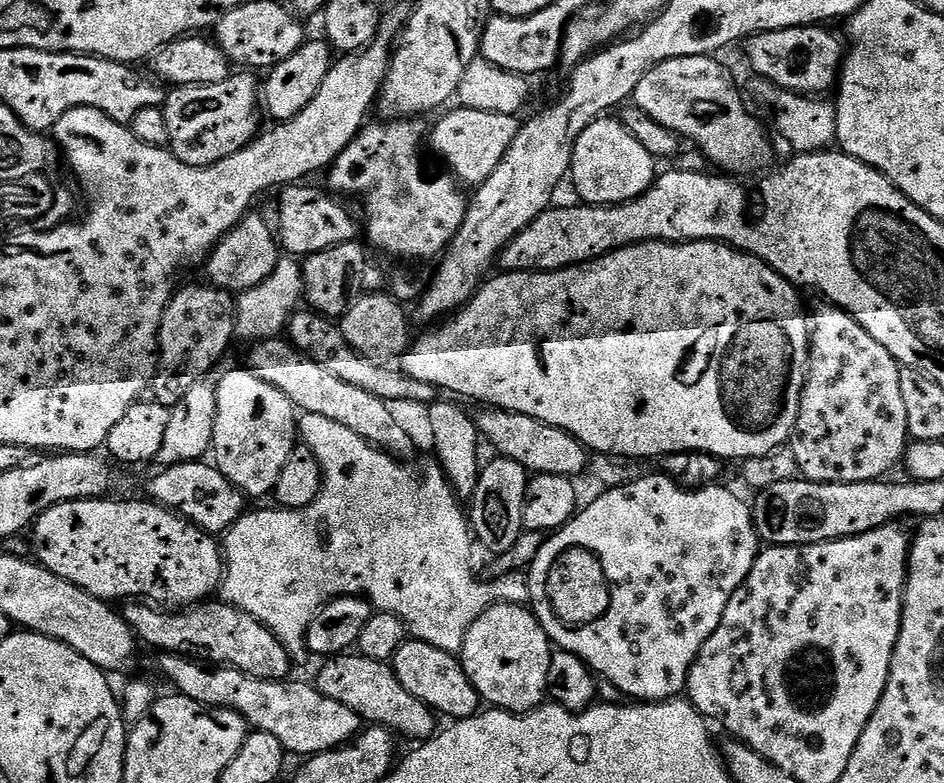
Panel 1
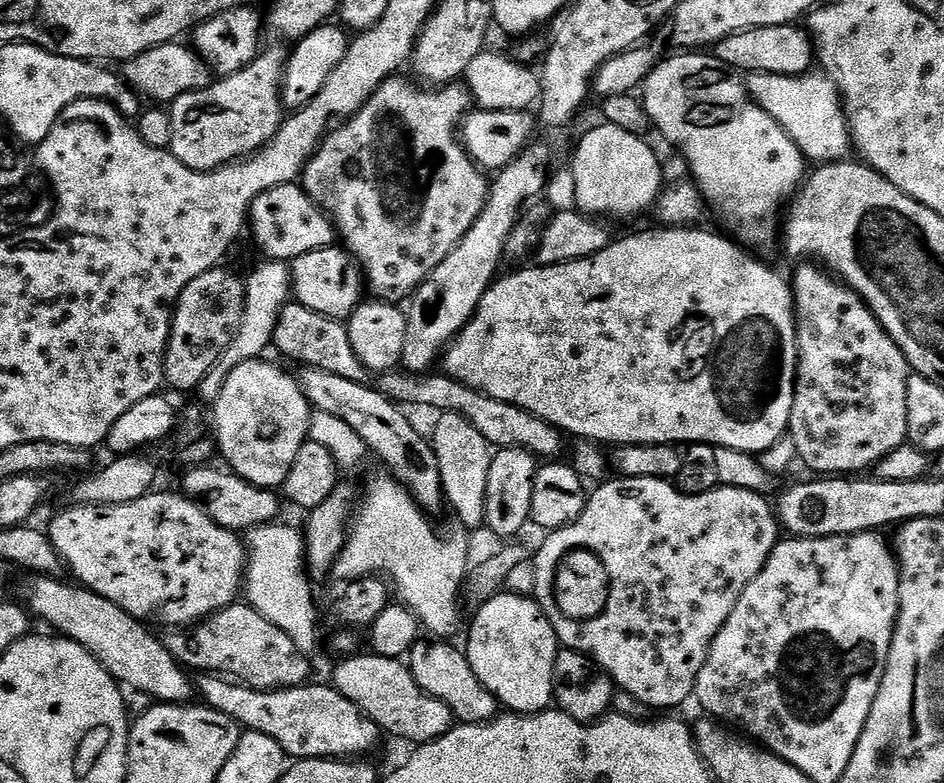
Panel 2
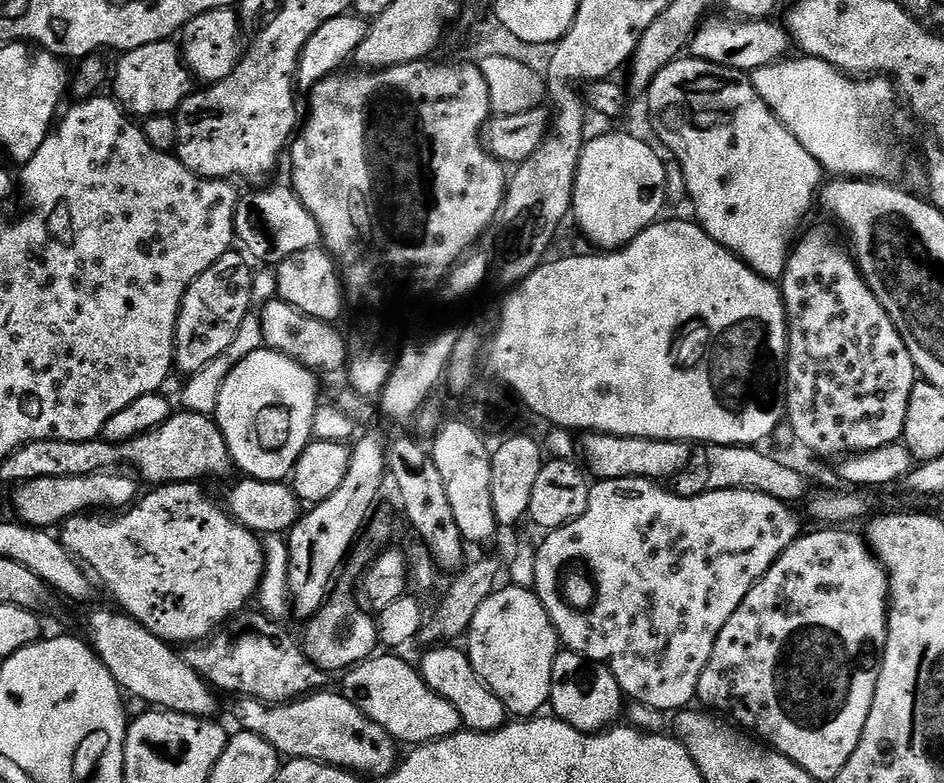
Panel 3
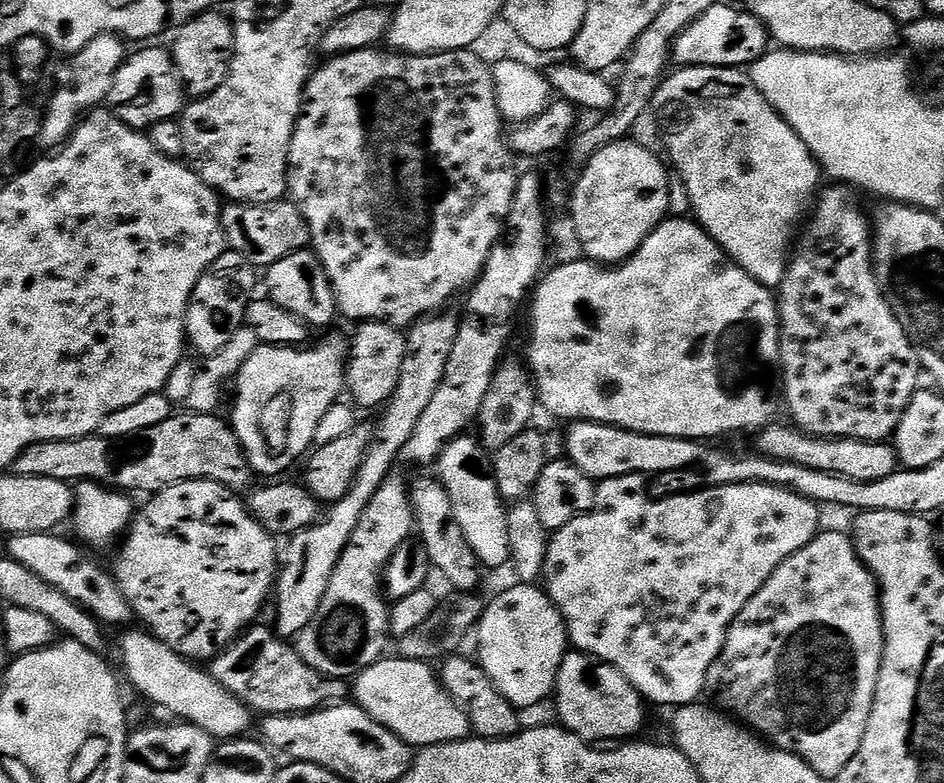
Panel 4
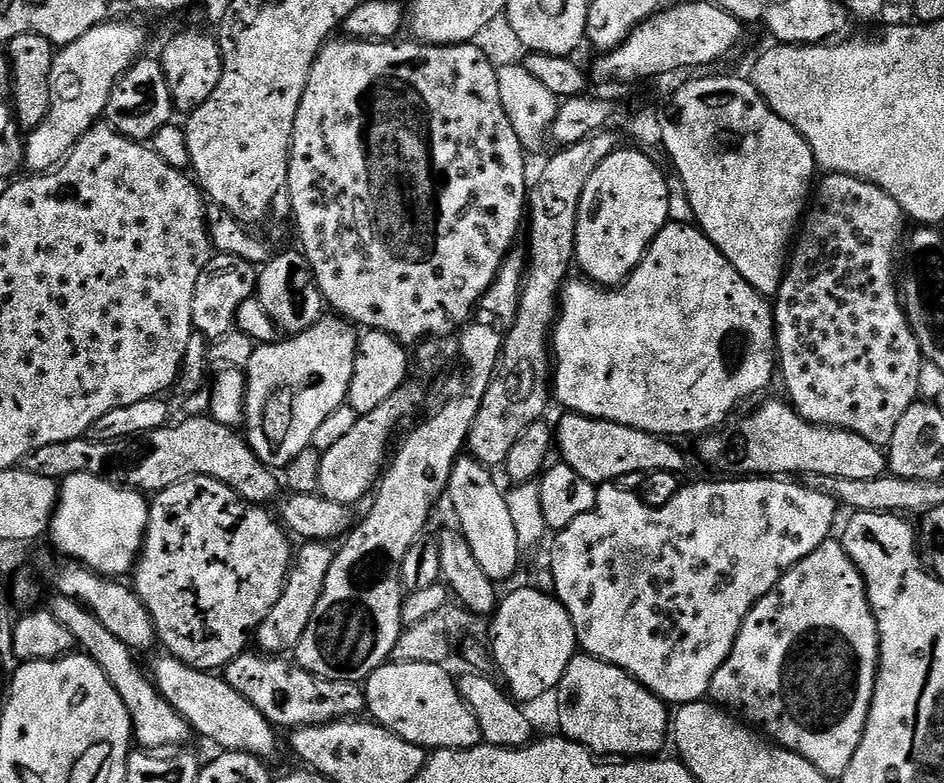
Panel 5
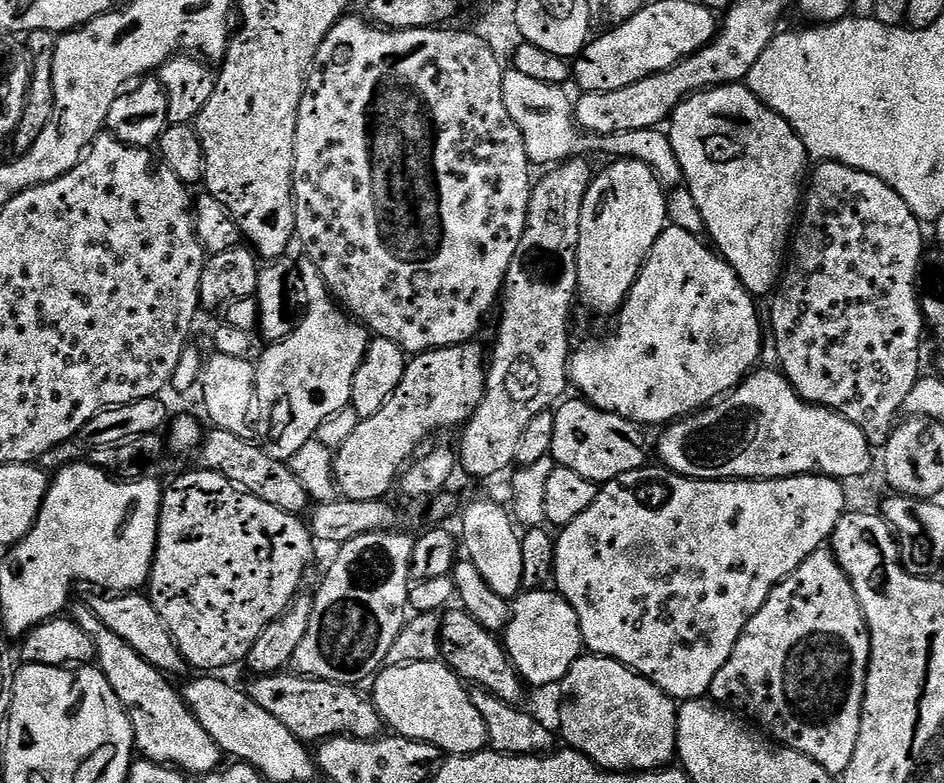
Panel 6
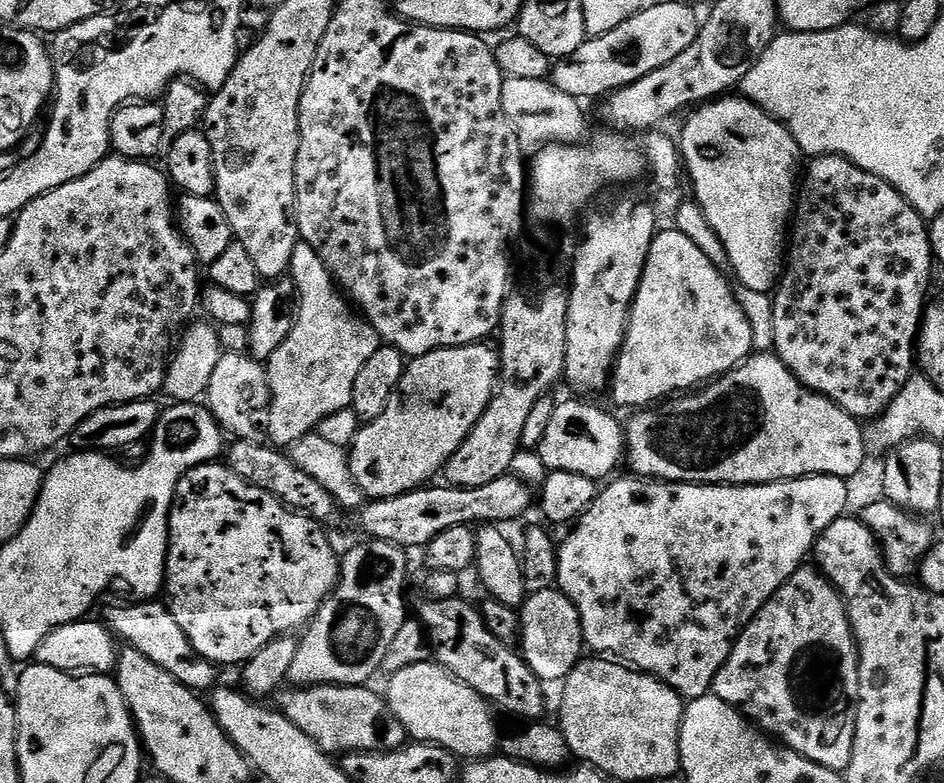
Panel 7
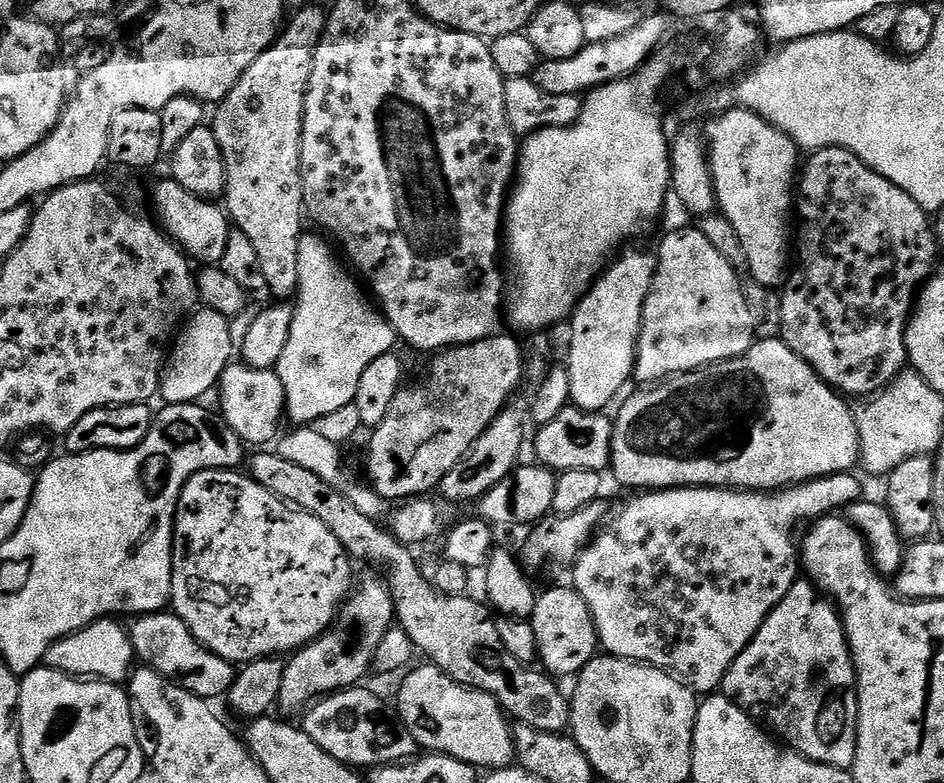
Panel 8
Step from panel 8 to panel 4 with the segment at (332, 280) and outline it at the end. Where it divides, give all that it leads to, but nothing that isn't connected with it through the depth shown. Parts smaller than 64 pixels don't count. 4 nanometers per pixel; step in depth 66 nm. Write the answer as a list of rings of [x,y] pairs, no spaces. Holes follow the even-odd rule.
[[[328,336],[314,344],[294,348],[257,346],[236,375],[236,405],[230,423],[248,456],[248,465],[253,473],[268,476],[264,478],[279,477],[279,472],[286,471],[313,447],[318,422],[345,391],[349,341]]]

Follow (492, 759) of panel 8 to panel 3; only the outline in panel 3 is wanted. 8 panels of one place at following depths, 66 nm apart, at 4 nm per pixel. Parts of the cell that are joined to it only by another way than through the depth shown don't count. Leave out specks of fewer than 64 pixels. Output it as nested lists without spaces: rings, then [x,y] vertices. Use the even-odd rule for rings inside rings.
[[[396,654],[380,655],[373,655],[343,673],[342,695],[346,699],[354,702],[354,706],[358,706],[374,722],[378,722],[378,726],[382,726],[382,730],[389,732],[401,745],[433,744],[435,740],[461,731],[458,710],[454,710],[449,700],[430,690],[413,665],[411,668],[406,661],[399,660]]]

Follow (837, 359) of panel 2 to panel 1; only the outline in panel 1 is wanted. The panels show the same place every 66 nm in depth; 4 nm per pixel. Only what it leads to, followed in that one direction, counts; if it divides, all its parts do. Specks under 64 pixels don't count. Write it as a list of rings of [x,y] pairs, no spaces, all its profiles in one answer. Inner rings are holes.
[[[827,302],[821,303],[821,308],[811,313],[810,316],[810,347],[808,350],[808,367],[804,376],[804,389],[800,395],[799,416],[794,421],[794,431],[790,437],[790,447],[794,450],[794,457],[797,459],[799,475],[805,480],[812,480],[816,484],[857,484],[858,482],[870,482],[887,477],[888,471],[896,463],[905,459],[910,443],[908,434],[908,423],[906,422],[906,402],[902,399],[902,378],[900,370],[902,365],[896,361],[870,334],[861,326],[858,321],[842,308],[837,308]]]

